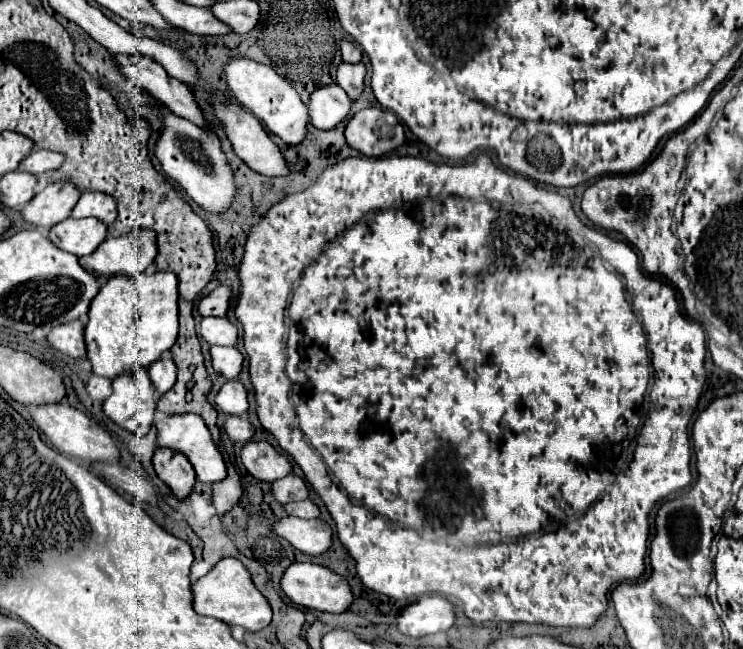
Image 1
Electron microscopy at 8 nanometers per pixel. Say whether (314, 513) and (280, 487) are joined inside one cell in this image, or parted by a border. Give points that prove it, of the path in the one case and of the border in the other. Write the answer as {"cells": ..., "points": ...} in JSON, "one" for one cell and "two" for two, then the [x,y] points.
{"cells":"two","points":[[284,504],[309,499]]}

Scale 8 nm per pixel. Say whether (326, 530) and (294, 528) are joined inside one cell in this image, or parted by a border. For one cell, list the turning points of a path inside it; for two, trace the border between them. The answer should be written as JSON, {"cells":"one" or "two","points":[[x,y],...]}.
{"cells":"one","points":[[311,525]]}

